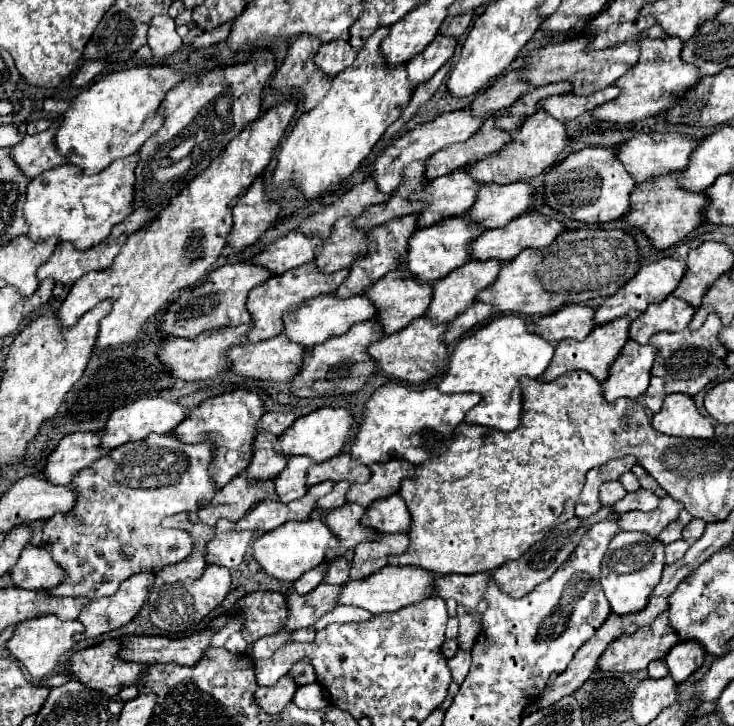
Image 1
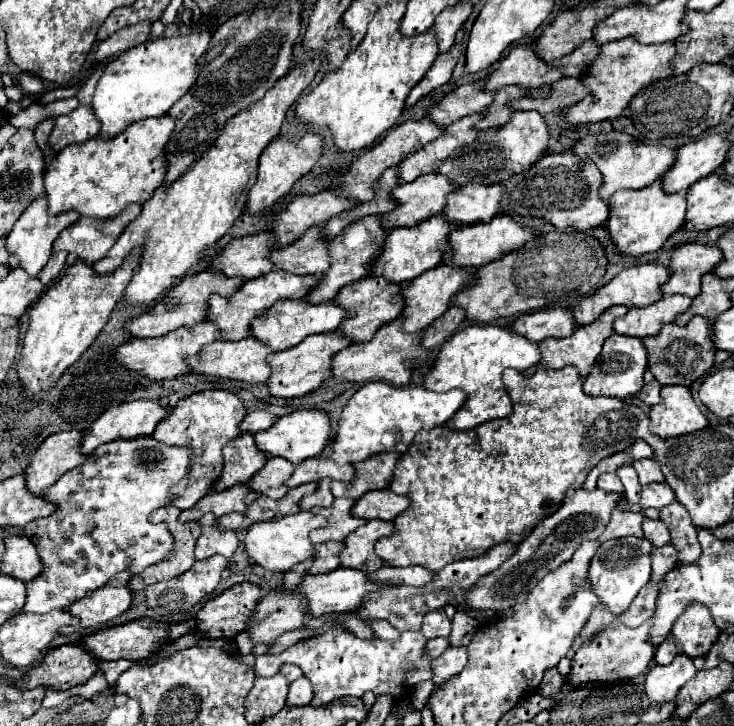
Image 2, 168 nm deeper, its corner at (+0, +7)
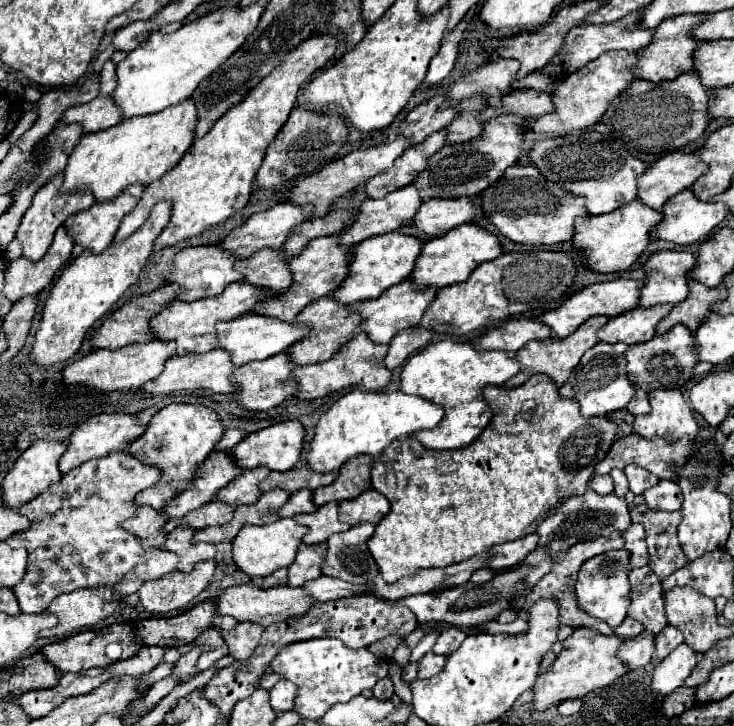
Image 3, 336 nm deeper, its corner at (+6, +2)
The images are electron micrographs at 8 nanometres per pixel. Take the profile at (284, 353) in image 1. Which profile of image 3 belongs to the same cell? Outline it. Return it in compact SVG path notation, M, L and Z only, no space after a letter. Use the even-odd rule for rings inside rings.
M210 350L204 354L184 354L184 356L172 356L164 364L164 372L146 382L140 392L142 398L146 396L158 396L158 394L172 394L172 392L182 392L182 390L210 390L216 394L230 394L234 392L234 384L230 384L230 374L234 370L234 364L230 360L230 354L226 350Z

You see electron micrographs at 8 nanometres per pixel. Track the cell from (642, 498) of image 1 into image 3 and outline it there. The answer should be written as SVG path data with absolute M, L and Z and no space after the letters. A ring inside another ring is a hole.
M660 480L654 488L644 492L646 506L652 510L664 510L664 512L674 512L682 508L682 490L676 482L670 480Z

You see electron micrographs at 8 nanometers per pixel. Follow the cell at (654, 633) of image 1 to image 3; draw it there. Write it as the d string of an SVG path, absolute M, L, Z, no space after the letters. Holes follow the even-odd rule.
M576 628L574 634L562 642L562 652L556 656L554 664L546 672L538 672L536 684L532 688L534 698L530 704L536 710L548 710L564 700L582 698L592 690L612 684L616 678L620 678L628 672L626 666L616 656L620 644L622 644L622 640L618 636L608 638L608 636L598 634L592 628Z

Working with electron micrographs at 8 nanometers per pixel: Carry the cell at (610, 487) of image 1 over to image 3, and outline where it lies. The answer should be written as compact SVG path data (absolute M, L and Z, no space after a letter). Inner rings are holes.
M594 474L590 478L590 488L598 494L610 494L612 492L612 478L610 476L600 476L600 474Z

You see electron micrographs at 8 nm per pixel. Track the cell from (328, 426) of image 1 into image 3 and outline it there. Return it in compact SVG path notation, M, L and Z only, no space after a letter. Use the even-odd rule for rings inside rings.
M288 420L288 422L268 426L260 432L248 434L242 442L238 442L236 448L230 450L230 456L234 458L234 462L238 462L242 470L264 466L268 470L286 472L286 470L292 470L292 466L298 462L302 454L302 446L304 446L304 426L296 420Z

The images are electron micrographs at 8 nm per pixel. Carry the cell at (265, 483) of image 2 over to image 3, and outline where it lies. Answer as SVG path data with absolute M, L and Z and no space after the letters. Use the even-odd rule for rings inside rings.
M266 468L244 470L238 478L234 478L234 482L230 482L230 486L224 486L222 490L218 490L216 500L218 502L230 502L230 506L252 504L260 496L258 482L262 482L268 474L270 474L270 470L266 470Z

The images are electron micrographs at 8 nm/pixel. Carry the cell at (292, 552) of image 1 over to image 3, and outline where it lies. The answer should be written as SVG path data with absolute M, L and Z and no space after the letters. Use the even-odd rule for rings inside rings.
M292 518L290 520L276 520L266 526L246 526L238 532L238 536L232 540L232 558L234 564L248 576L264 578L272 574L278 568L288 568L294 562L296 550L302 542L302 536L308 532L306 526L296 524Z

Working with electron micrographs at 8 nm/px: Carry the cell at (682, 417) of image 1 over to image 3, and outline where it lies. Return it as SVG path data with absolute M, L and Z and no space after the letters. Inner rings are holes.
M660 388L648 394L650 414L634 418L634 432L644 438L666 438L668 442L676 442L682 436L696 436L698 424L692 416L688 402L684 400L680 390Z

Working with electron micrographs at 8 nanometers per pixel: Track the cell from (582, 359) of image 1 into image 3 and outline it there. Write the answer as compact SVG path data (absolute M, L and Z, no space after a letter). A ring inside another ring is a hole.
M590 318L590 320L586 320L574 334L570 334L568 338L562 338L562 340L558 340L558 338L548 338L548 340L532 340L532 342L528 342L524 348L520 348L520 350L516 352L516 360L518 360L518 364L520 364L520 372L518 372L514 378L510 378L504 386L506 386L506 388L520 386L520 384L524 384L532 374L546 374L546 376L550 376L558 386L562 386L562 384L568 380L568 376L572 374L572 370L574 370L574 366L578 364L578 360L582 358L582 354L598 342L598 340L596 340L596 330L598 330L598 328L600 328L600 326L598 326L596 318Z

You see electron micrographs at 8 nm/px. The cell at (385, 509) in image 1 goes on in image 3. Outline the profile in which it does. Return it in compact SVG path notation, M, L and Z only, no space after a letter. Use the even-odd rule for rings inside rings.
M368 490L358 498L340 502L338 510L340 510L340 520L350 526L362 524L362 522L378 524L390 512L390 502L380 492Z

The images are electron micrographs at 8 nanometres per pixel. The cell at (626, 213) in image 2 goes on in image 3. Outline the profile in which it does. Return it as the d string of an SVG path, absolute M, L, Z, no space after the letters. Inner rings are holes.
M634 200L610 214L578 218L572 244L584 250L584 256L586 256L584 266L594 272L608 274L608 272L628 270L650 244L650 228L654 228L660 222L660 218L662 218L660 212L648 208L640 200Z

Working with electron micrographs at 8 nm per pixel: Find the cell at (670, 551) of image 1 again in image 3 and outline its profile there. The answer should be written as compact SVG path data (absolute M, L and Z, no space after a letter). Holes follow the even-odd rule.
M648 566L630 570L628 578L630 578L630 600L632 600L628 616L638 620L644 626L644 630L660 634L660 630L668 624L664 616L660 580Z

